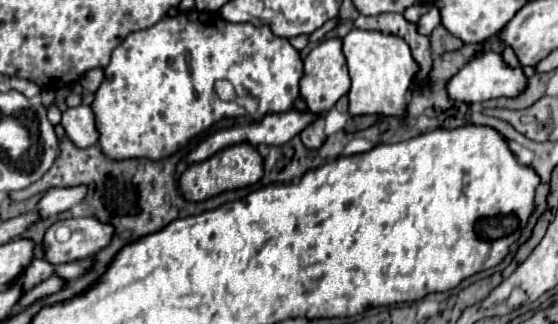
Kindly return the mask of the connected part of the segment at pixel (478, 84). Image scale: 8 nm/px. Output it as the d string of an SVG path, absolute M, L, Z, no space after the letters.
M485 52L479 58L473 58L469 64L465 64L449 82L447 82L447 92L453 100L459 102L483 102L483 100L491 100L491 98L517 98L519 94L523 94L529 86L529 80L523 72L521 66L511 68L501 54L497 52Z

